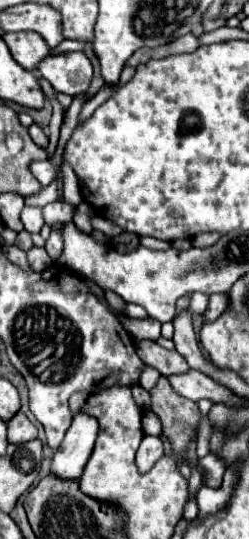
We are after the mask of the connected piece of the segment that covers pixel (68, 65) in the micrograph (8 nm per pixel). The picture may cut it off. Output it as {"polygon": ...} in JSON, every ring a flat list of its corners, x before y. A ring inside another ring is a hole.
{"polygon":[[82,51,64,53,64,55,48,55,40,65,38,71,46,77,52,87,60,93,80,95,86,93,92,81,92,63]]}

